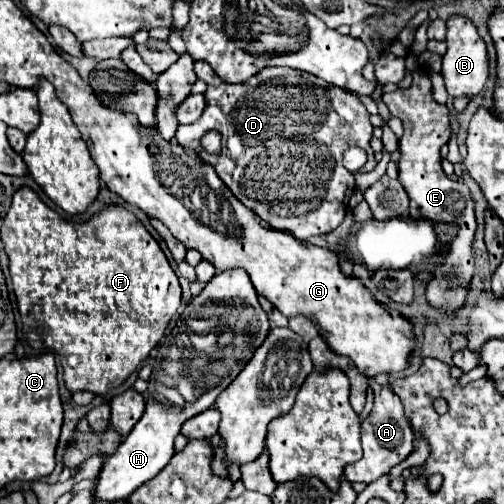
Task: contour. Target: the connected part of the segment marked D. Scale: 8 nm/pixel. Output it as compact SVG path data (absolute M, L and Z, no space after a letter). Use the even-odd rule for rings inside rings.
M194 62L194 72L200 80L208 84L206 90L206 110L198 122L190 126L178 126L176 140L178 144L192 148L200 154L204 162L210 162L224 184L234 192L234 196L248 206L254 214L266 220L274 230L290 232L298 240L308 240L310 236L328 234L344 220L348 200L354 194L356 180L354 174L342 166L342 154L350 146L360 146L368 154L368 162L364 164L362 172L370 172L376 166L374 152L370 148L372 140L372 124L370 114L358 100L358 96L338 90L336 86L276 86L272 80L280 78L296 78L296 76L310 76L306 72L296 72L290 68L266 68L250 78L246 84L228 84L220 80L220 76L212 70L206 62ZM210 130L226 132L222 134L222 154L208 154L202 146L202 136Z

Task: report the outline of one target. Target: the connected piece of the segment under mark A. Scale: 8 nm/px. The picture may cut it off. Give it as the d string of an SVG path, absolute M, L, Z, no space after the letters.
M374 384L374 396L376 396L374 408L362 420L360 442L362 442L362 448L364 448L364 456L362 456L362 460L346 466L344 476L346 476L348 482L364 482L364 484L374 482L376 478L388 474L390 468L400 464L414 448L412 446L414 432L412 432L408 418L404 416L404 408L402 408L400 398L390 390L390 386L378 386L378 384Z

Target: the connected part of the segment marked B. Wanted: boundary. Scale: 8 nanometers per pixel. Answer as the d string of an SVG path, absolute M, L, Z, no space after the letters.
M452 16L446 22L446 26L448 26L448 36L446 36L448 50L444 54L444 64L442 64L442 78L446 82L446 92L452 98L458 98L458 96L474 98L474 96L480 94L480 90L484 88L484 82L488 78L486 44L480 38L474 24L464 16Z

